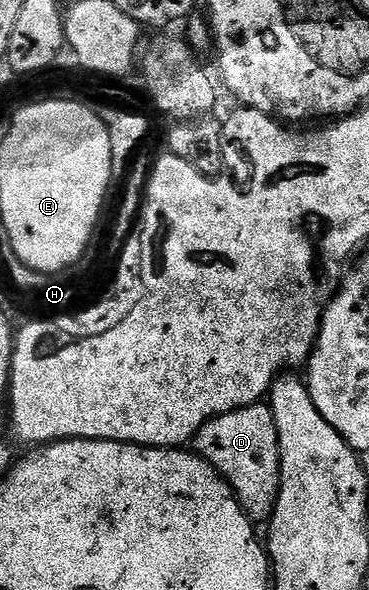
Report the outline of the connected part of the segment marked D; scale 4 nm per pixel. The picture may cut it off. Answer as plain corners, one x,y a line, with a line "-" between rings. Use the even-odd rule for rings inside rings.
264,403
240,407
226,415
214,415
197,431
196,454
201,455
229,483
237,502
254,524
264,524
273,515
281,488
281,450
275,417

